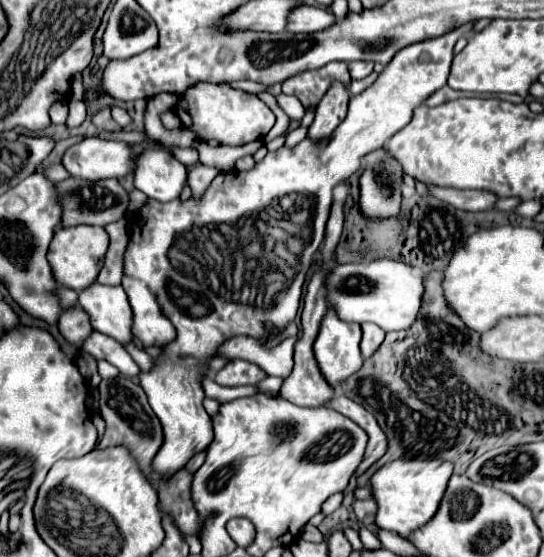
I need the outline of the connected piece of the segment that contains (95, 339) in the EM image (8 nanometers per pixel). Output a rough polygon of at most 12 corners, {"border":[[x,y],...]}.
{"border":[[93,331],[81,351],[105,359],[123,375],[141,369],[113,337]]}

